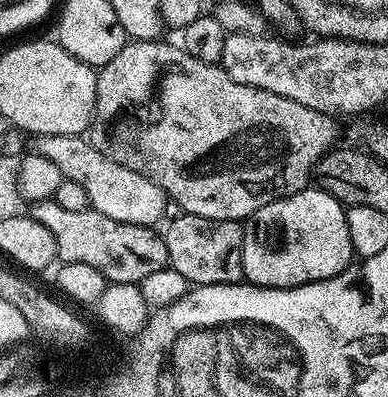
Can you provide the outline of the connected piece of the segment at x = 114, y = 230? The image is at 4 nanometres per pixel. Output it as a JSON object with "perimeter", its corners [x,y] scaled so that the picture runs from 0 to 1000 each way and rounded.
{"perimeter":[[[134,506],[82,514],[80,539],[90,557],[131,577],[131,597],[142,597],[147,620],[147,652],[157,662],[235,668],[235,678],[255,678],[281,713],[358,718],[369,698],[436,670],[425,605],[407,584],[402,592],[394,572],[296,557],[237,526],[183,537]]]}

